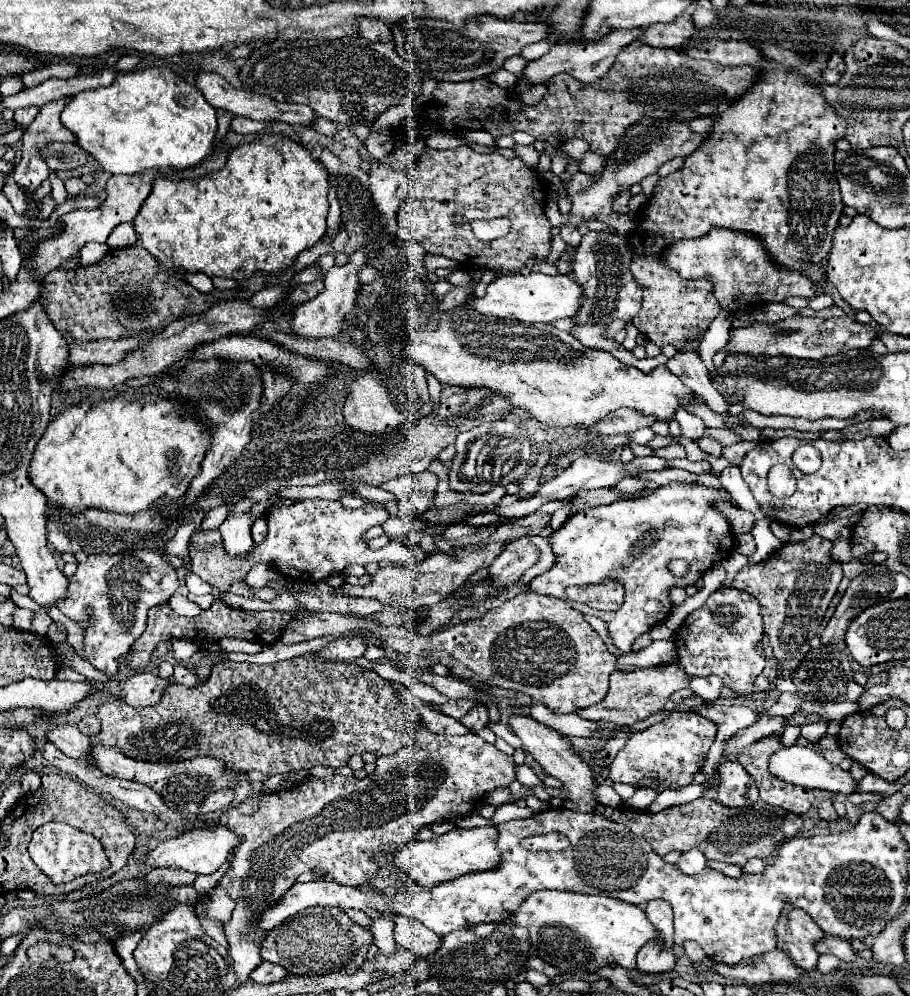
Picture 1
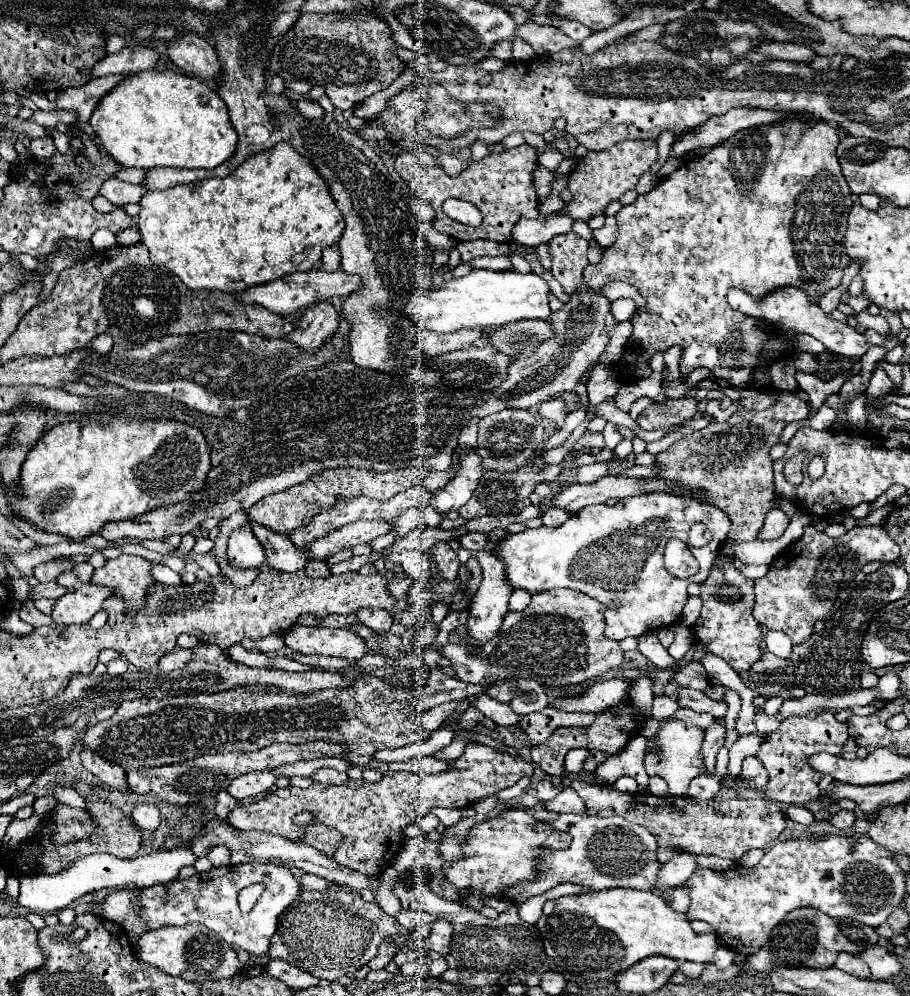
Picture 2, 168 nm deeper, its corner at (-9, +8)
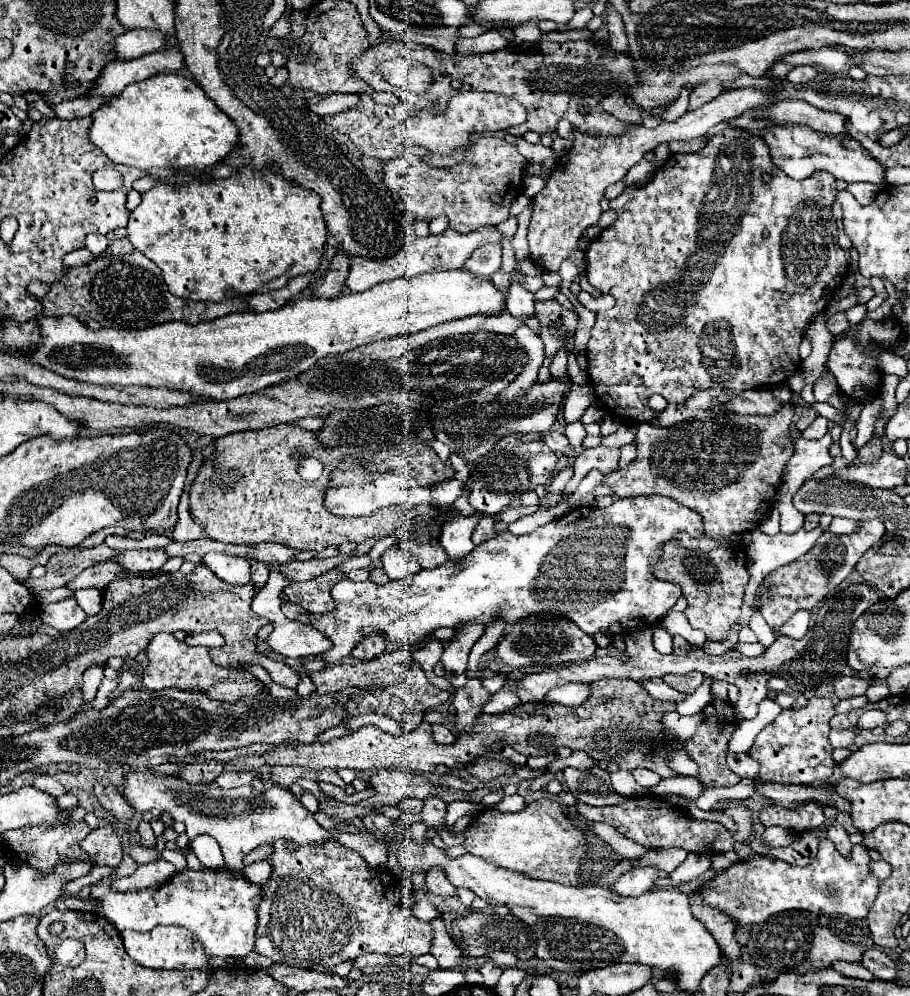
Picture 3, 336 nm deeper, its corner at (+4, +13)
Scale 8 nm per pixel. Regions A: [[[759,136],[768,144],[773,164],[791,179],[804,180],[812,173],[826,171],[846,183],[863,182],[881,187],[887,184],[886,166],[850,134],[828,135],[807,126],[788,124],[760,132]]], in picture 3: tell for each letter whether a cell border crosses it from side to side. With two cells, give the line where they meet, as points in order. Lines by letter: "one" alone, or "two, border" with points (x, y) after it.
A: one

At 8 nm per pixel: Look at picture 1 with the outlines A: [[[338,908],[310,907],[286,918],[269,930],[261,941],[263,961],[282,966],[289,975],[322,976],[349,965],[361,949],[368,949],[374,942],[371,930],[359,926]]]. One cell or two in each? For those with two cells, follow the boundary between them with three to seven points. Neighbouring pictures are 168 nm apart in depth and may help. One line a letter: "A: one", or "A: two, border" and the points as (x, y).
A: one

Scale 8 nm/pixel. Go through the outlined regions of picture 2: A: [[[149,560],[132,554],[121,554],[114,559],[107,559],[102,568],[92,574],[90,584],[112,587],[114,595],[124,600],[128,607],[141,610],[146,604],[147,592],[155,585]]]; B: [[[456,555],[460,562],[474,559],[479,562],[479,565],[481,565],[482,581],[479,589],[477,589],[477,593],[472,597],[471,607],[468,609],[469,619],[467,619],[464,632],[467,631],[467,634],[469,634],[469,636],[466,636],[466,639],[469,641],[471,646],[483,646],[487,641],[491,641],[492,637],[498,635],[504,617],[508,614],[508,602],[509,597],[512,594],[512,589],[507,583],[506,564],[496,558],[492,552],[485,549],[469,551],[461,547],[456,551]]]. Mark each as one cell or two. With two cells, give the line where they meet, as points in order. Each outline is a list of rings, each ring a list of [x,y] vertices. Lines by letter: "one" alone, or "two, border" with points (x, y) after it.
A: one
B: one

